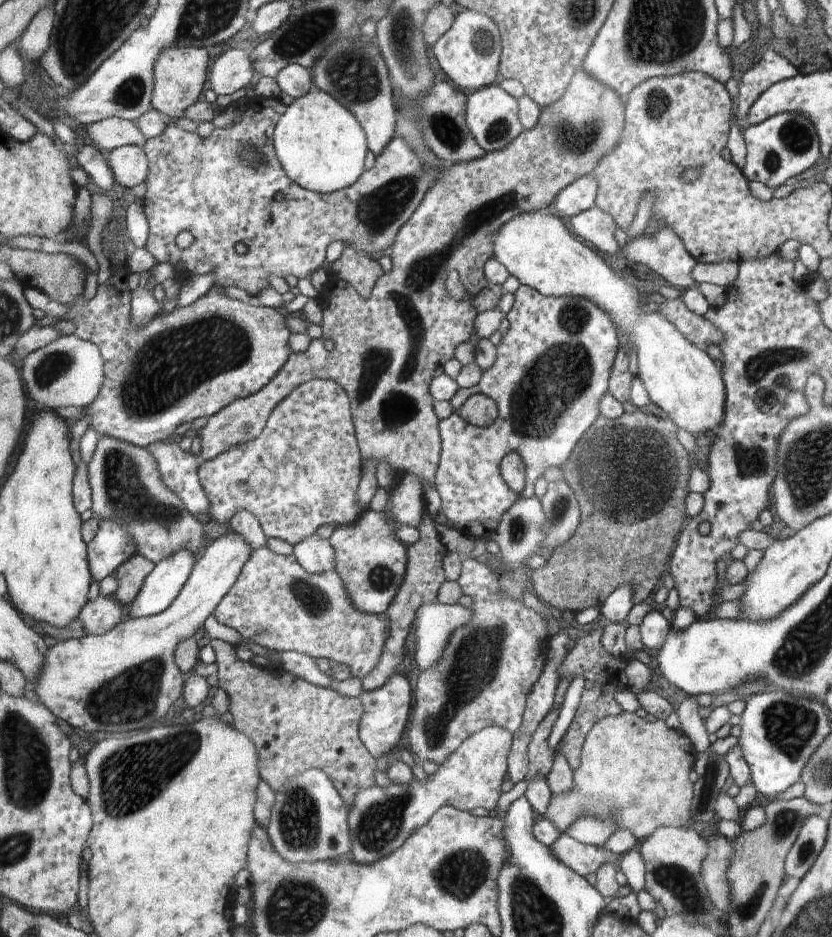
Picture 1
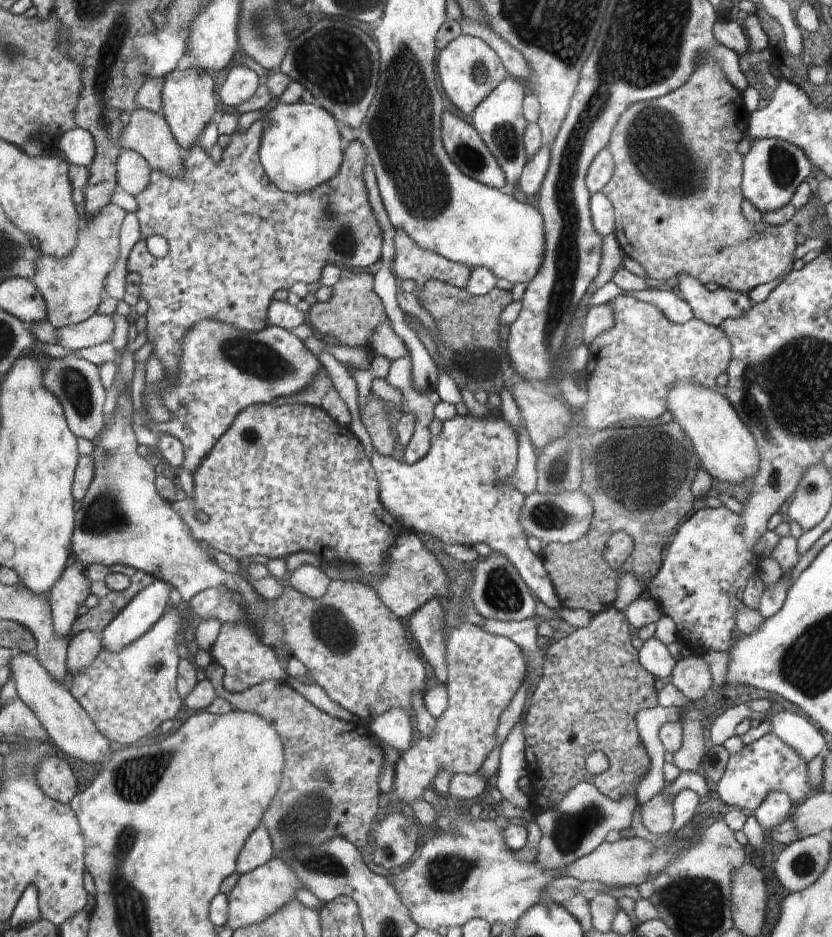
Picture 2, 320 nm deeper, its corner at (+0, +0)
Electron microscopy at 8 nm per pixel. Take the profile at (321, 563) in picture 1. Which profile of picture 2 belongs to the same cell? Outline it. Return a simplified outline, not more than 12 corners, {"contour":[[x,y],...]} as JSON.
{"contour":[[321,567],[291,572],[290,586],[311,599],[328,592],[331,580]]}

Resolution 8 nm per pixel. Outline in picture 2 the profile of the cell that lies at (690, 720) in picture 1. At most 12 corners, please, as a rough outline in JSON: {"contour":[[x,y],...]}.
{"contour":[[692,652],[675,663],[670,681],[682,697],[703,701],[712,675]]}

